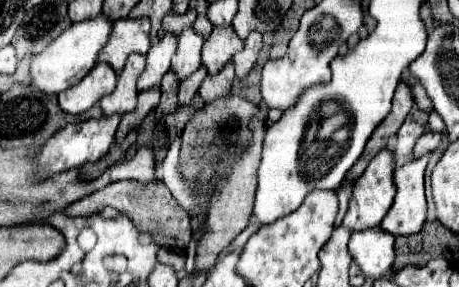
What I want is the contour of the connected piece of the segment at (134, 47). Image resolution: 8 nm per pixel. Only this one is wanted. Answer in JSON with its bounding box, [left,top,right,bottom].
[99,19,149,73]

